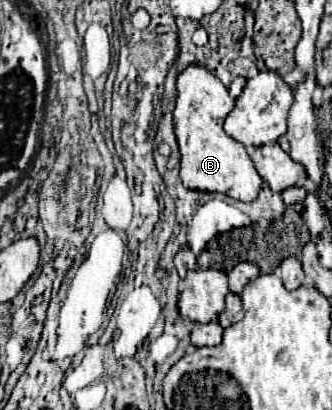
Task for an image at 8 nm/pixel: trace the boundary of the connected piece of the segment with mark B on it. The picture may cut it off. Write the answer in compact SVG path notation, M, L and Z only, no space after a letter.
M188 65L176 81L178 99L174 107L174 133L180 147L180 179L184 187L196 191L224 193L240 201L254 201L262 187L252 159L242 143L236 143L222 129L226 115L234 107L234 99L222 81L204 65Z

